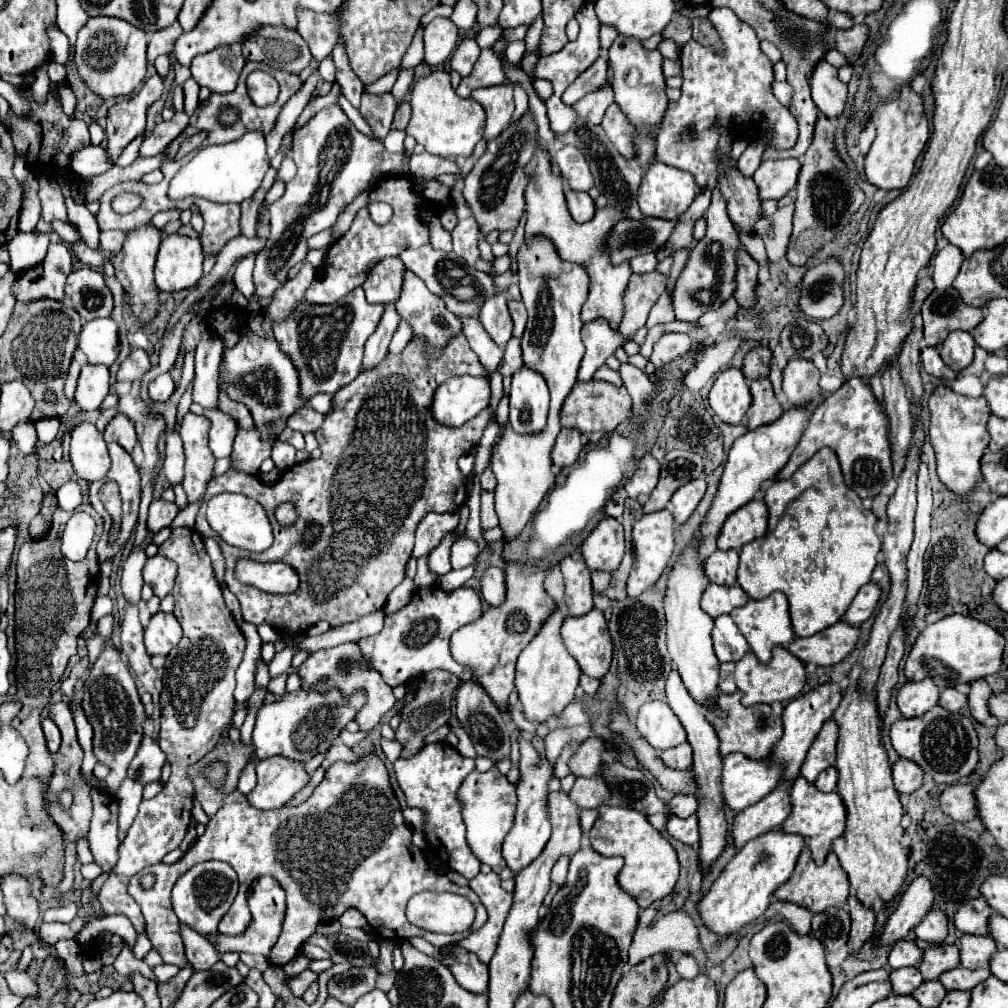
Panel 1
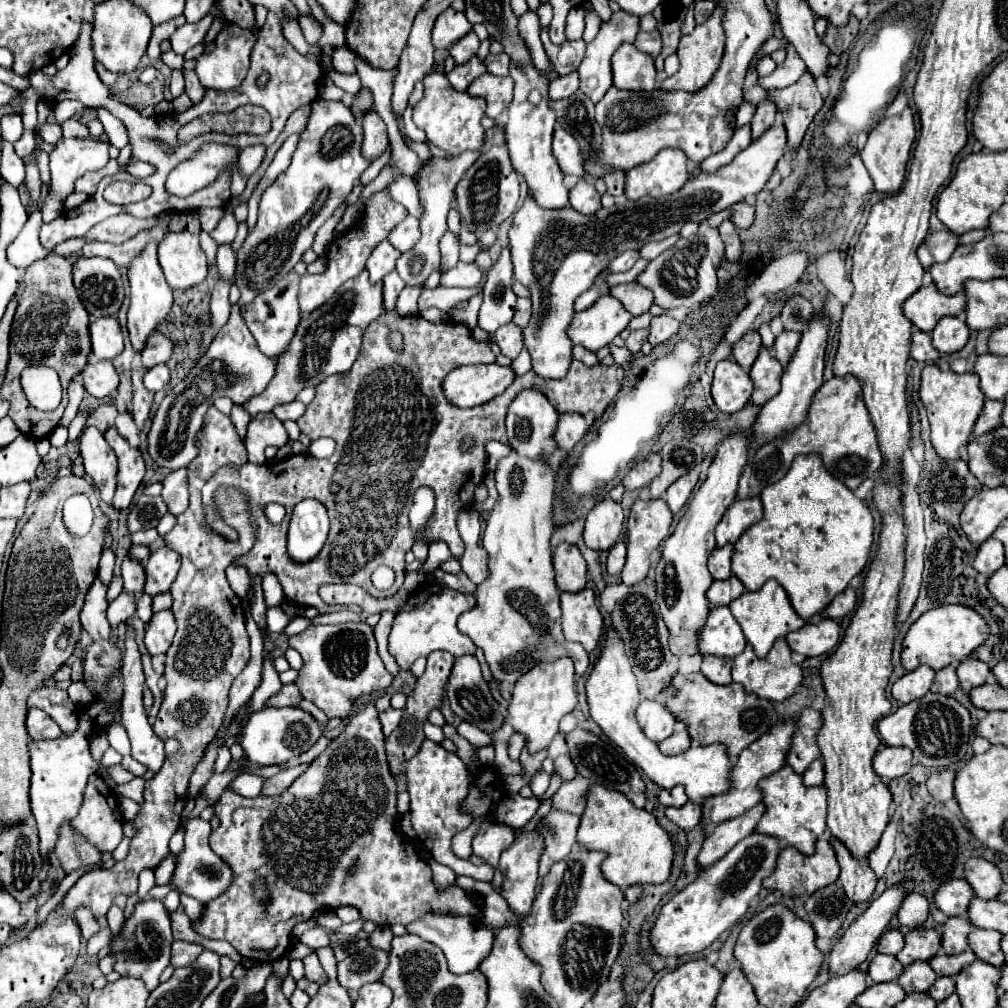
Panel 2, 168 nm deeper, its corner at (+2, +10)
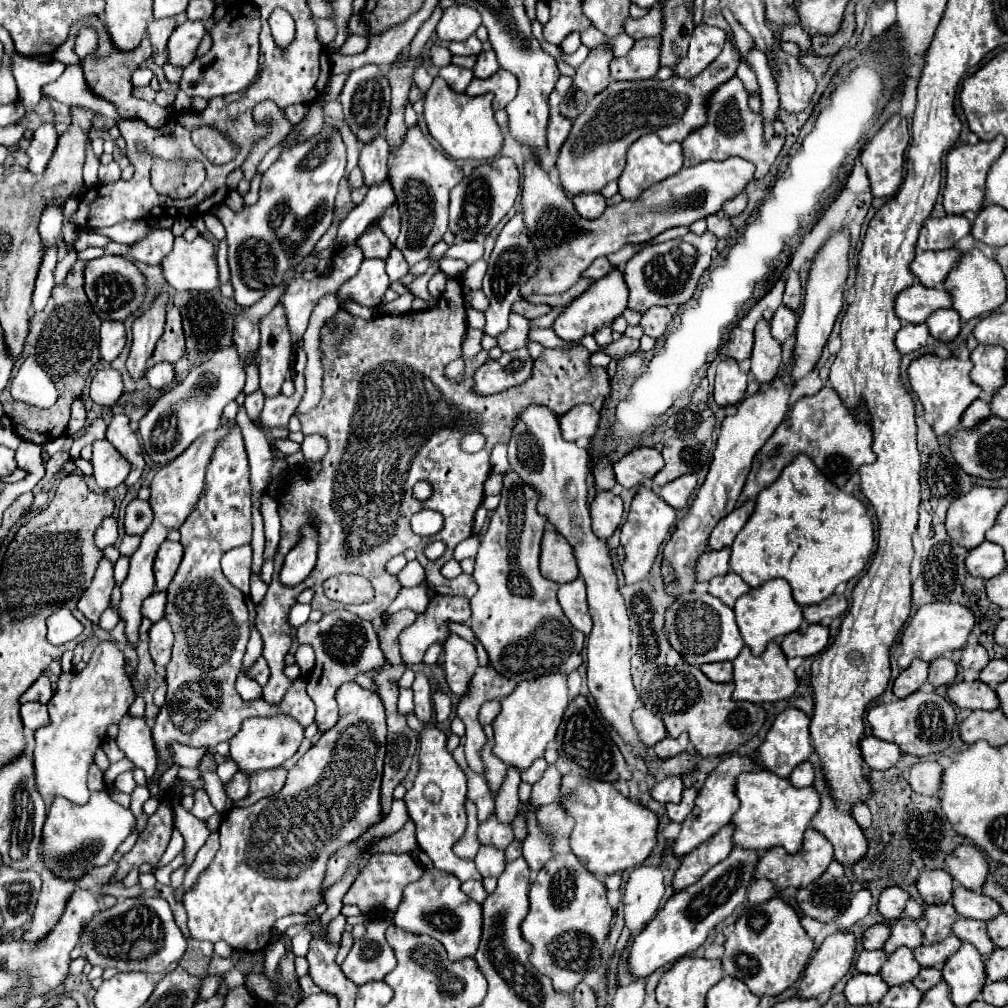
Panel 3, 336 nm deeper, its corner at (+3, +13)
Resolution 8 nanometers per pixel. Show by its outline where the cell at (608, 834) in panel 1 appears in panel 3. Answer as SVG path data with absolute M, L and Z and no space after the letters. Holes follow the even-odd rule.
M565 778L559 800L575 818L575 828L569 838L573 854L583 860L587 870L599 880L639 866L651 856L657 844L657 816L645 806L623 798L613 784L601 780L585 780L577 784L573 778Z

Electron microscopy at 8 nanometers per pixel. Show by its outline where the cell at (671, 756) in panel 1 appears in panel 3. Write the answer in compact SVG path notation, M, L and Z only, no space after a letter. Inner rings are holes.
M681 734L679 738L667 736L659 744L653 746L655 756L661 756L661 758L671 758L671 756L677 756L677 754L681 754L685 750L689 750L689 738L685 734Z

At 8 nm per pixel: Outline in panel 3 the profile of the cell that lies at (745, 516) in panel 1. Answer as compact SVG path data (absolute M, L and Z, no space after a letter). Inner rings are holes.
M755 500L745 502L743 506L735 508L729 516L725 516L723 520L719 520L719 524L713 528L711 538L709 538L709 548L711 550L721 550L725 546L731 546L735 536L739 534L739 530L745 526L745 522L749 520L749 516L755 510Z

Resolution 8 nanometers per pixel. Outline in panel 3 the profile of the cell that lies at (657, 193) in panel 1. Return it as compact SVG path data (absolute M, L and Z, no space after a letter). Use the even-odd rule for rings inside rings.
M657 134L641 136L641 140L637 140L627 152L627 164L625 164L623 174L619 176L619 194L625 200L637 200L645 188L649 188L669 176L675 176L681 168L683 168L683 152L681 152L679 142L665 144L659 140Z

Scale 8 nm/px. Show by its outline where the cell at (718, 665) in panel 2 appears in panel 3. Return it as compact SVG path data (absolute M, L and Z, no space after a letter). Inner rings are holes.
M721 662L721 664L701 664L701 672L713 680L713 682L731 682L733 678L733 666L731 662Z

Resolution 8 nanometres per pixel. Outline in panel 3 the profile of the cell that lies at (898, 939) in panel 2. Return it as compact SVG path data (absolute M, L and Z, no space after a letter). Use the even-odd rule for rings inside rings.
M885 924L871 926L863 936L863 948L865 950L879 950L879 948L883 948L885 940L889 940L889 926L885 926Z

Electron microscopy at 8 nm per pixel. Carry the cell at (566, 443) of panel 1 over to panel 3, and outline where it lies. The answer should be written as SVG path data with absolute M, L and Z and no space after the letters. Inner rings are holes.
M589 404L575 406L565 416L559 418L561 432L565 440L579 440L579 438L591 438L599 424L599 412L593 410Z

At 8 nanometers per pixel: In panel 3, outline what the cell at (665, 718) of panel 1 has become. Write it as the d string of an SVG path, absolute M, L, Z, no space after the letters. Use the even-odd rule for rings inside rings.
M639 706L633 712L633 724L635 724L635 730L637 730L641 742L649 748L667 736L665 722L657 714L649 712L649 708L645 708L645 706Z

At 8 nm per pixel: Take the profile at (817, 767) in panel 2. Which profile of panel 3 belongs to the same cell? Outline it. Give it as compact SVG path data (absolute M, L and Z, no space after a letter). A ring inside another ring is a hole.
M809 760L803 762L803 764L799 764L799 766L791 772L789 780L791 780L791 784L797 786L797 788L813 786L813 782L815 782L815 766L813 766Z

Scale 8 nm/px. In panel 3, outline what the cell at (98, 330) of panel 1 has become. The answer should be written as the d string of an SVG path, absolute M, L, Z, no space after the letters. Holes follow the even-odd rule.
M105 320L101 324L101 340L99 340L99 356L103 362L115 360L125 346L125 328L119 320Z

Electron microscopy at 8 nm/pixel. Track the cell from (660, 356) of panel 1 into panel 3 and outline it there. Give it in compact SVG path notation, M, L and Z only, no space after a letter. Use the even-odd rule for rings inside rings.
M653 306L649 308L643 318L641 318L641 326L645 330L647 336L651 336L653 340L657 340L659 336L665 334L667 330L667 324L671 322L671 312L663 306Z

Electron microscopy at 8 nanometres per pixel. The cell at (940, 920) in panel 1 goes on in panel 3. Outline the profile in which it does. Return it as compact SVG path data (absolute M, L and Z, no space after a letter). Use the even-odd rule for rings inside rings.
M893 886L893 888L885 888L881 892L881 898L879 898L879 912L887 918L887 920L899 920L903 910L905 910L905 904L909 900L909 892Z

